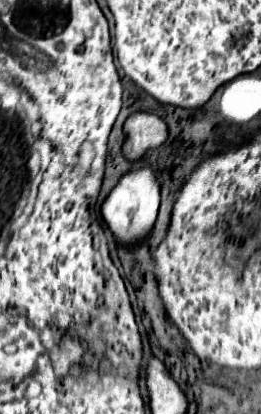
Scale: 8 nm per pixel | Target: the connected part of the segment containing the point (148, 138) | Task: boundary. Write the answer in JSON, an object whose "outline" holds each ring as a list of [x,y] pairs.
{"outline":[[[140,111],[140,113],[134,113],[134,115],[130,115],[126,119],[126,123],[124,123],[124,137],[126,137],[126,141],[122,145],[124,157],[128,161],[140,161],[148,151],[158,149],[160,145],[166,143],[166,139],[168,139],[168,127],[166,127],[166,123],[160,117]]]}

